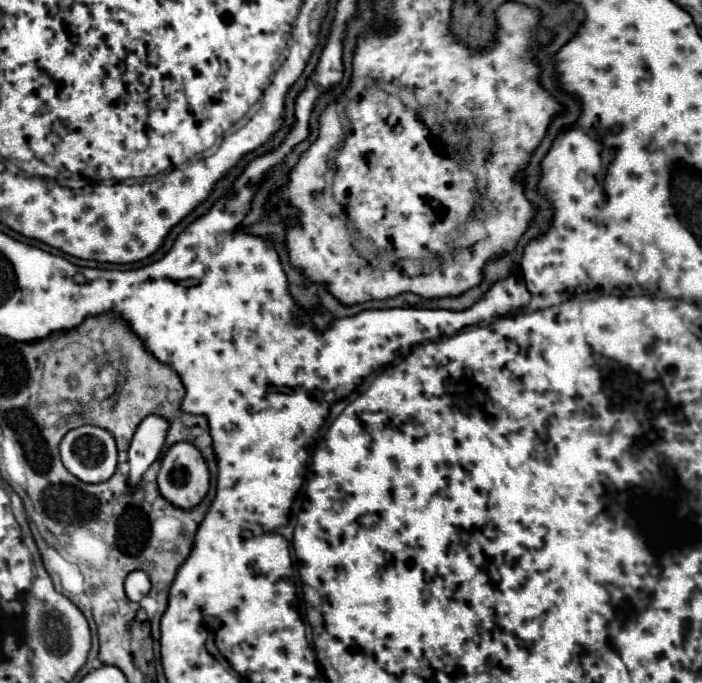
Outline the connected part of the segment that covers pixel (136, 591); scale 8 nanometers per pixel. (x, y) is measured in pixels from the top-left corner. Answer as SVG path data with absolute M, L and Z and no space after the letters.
M131 571L125 579L125 593L131 601L141 601L151 589L151 581L143 571Z

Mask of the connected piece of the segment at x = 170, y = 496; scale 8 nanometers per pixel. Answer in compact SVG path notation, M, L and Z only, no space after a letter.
M179 441L179 443L171 445L161 459L157 483L159 483L161 495L175 507L181 507L181 509L195 507L209 491L209 469L207 469L207 463L203 461L203 455L199 453L199 449L195 449L195 445L191 445L189 441Z

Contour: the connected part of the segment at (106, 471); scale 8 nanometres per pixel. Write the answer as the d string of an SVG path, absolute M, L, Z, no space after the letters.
M83 425L77 429L71 429L63 439L61 439L61 459L63 465L83 483L101 483L107 481L115 469L117 469L117 445L113 435L107 429L93 427L93 425Z

